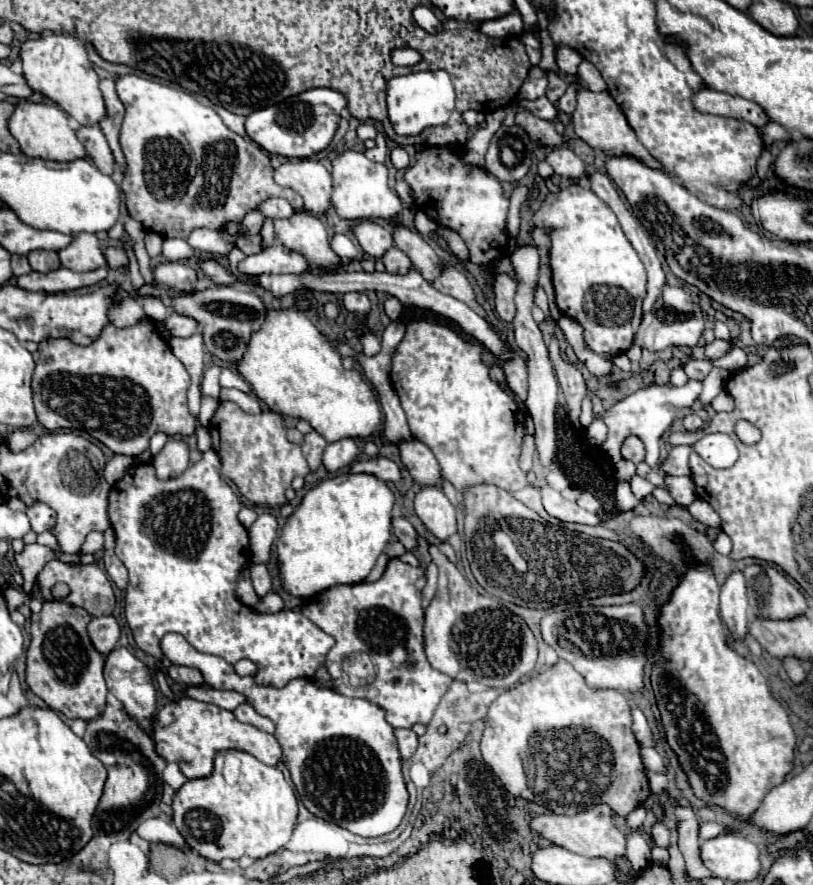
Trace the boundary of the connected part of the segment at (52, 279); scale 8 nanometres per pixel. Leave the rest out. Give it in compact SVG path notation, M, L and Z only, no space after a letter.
M59 267L49 273L31 271L27 275L17 277L17 285L27 291L45 291L45 293L65 293L75 291L81 287L91 287L107 279L107 267L89 271L89 273L75 273L71 269Z

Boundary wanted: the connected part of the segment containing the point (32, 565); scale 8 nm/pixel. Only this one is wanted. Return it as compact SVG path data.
M27 545L21 555L15 555L15 563L19 565L21 575L25 579L25 583L23 583L23 591L25 593L33 587L37 573L51 559L55 559L55 553L49 547L45 547L45 545Z

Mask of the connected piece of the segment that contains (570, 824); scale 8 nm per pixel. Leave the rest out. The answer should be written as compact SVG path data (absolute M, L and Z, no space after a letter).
M595 805L589 811L581 811L573 817L567 815L555 815L555 813L545 813L537 815L531 821L531 827L545 839L549 839L553 845L565 847L573 853L585 855L585 857L605 857L615 861L615 857L625 855L625 837L623 833L613 825L611 819L611 807L609 805Z

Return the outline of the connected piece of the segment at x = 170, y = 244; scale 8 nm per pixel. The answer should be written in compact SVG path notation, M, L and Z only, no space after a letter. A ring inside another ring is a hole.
M165 239L163 257L167 261L185 261L195 255L195 249L185 239Z

